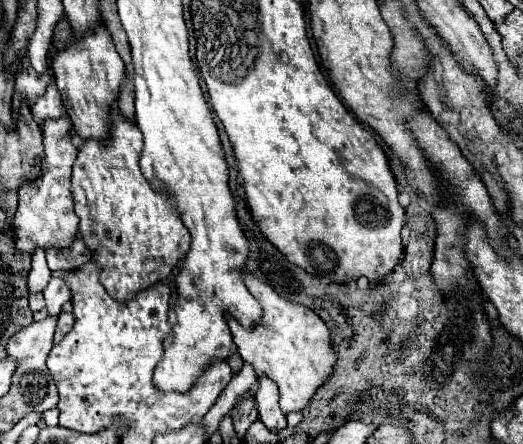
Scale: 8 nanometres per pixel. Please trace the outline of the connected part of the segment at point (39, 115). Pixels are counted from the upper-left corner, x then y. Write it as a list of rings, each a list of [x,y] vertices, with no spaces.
[[[51,80],[51,84],[45,90],[45,94],[39,96],[33,102],[31,114],[33,114],[35,122],[39,122],[39,126],[47,118],[65,118],[67,116],[67,108],[65,108],[65,104],[61,100],[61,94],[59,94],[59,90],[55,86],[55,80]]]

